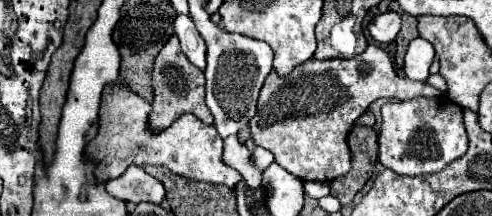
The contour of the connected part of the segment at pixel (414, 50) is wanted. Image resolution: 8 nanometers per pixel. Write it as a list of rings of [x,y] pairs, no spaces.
[[[414,38],[408,46],[406,52],[406,62],[404,62],[404,72],[410,80],[426,80],[430,64],[434,60],[434,48],[428,40],[424,38]]]

